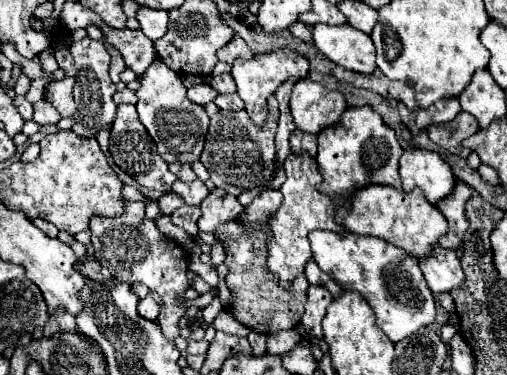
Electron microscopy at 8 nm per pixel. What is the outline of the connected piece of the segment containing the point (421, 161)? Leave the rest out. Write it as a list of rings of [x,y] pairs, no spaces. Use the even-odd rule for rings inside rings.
[[[404,150],[400,158],[400,176],[404,192],[420,188],[430,204],[438,204],[452,194],[456,178],[452,168],[436,154],[428,150]]]

